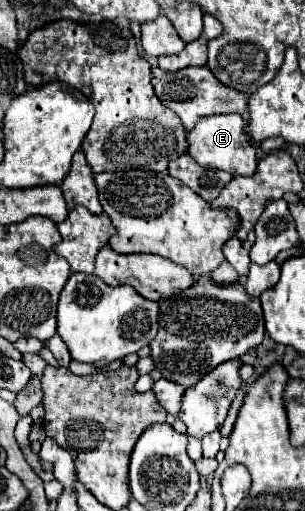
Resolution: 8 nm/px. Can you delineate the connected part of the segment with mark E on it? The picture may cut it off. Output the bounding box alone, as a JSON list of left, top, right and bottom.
[187,114,257,176]

